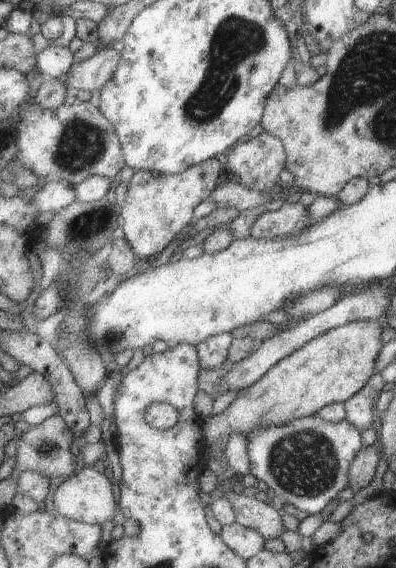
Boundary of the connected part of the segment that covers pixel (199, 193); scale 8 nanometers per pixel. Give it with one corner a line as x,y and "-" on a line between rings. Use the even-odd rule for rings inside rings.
213,157
180,173
134,171
127,182
125,203
118,213
125,242
135,256
148,260
155,258
187,224
194,221
193,208
211,194
221,169
221,160

